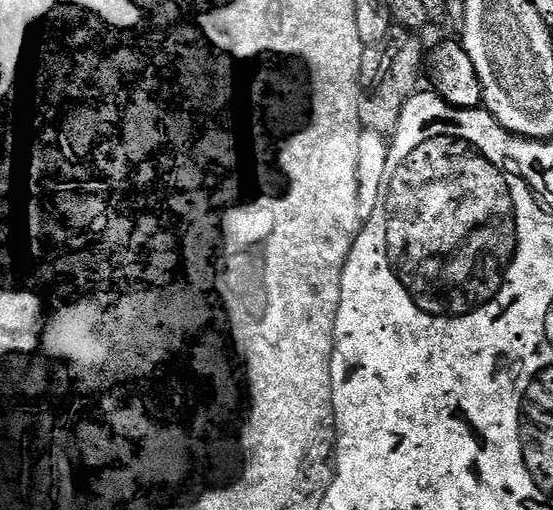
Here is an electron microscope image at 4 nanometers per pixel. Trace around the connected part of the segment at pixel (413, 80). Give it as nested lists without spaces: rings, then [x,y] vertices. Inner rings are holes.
[[[394,25],[378,44],[367,46],[362,55],[360,86],[363,89],[359,103],[360,124],[365,130],[390,137],[396,132],[401,109],[419,88],[420,71],[426,59],[421,36]]]

